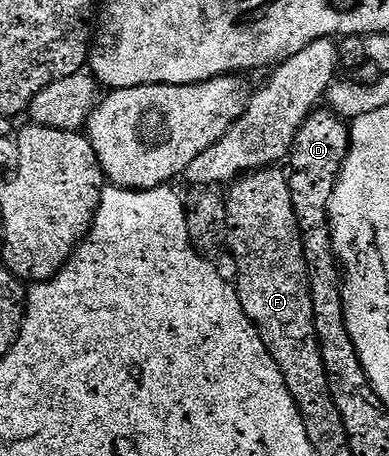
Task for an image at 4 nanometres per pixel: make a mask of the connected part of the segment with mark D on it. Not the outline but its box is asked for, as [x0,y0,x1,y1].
[288,111,350,227]

